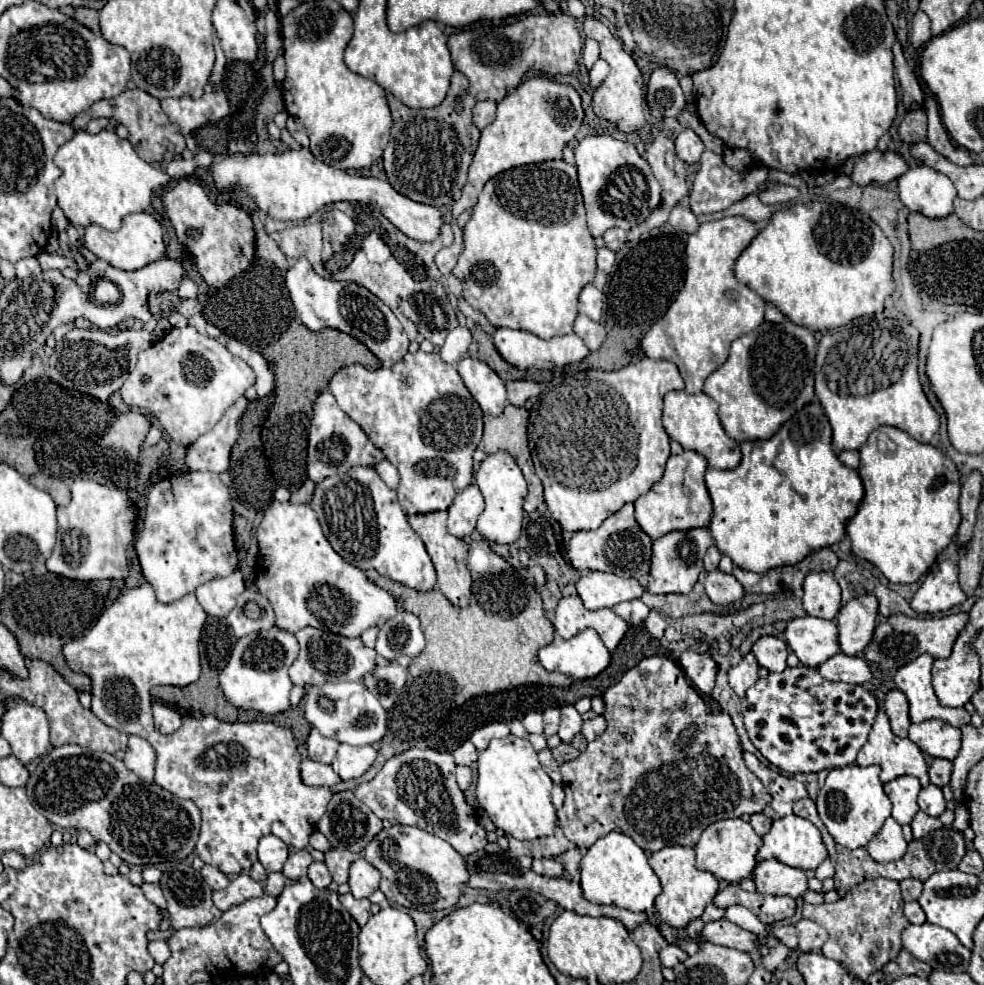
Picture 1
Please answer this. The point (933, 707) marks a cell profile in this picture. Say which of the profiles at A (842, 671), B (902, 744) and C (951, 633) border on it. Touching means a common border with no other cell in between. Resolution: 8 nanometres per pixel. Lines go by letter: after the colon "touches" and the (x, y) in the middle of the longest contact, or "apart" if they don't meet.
A: apart
B: apart
C: touches (914, 659)

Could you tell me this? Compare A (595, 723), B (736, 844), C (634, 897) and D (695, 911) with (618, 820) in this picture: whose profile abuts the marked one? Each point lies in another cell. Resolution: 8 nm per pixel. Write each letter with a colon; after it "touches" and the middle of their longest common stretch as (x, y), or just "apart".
A: touches (603, 731)
B: touches (713, 823)
C: touches (622, 833)
D: touches (672, 845)

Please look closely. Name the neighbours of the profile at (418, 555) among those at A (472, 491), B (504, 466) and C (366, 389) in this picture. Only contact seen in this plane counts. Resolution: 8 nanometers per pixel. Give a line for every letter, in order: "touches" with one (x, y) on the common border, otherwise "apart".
A: apart
B: apart
C: touches (399, 503)

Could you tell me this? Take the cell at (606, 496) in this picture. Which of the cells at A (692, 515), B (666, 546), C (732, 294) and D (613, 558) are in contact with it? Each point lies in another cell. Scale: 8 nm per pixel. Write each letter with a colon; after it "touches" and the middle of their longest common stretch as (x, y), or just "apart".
A: touches (655, 483)
B: apart
C: touches (676, 367)
D: touches (605, 519)

